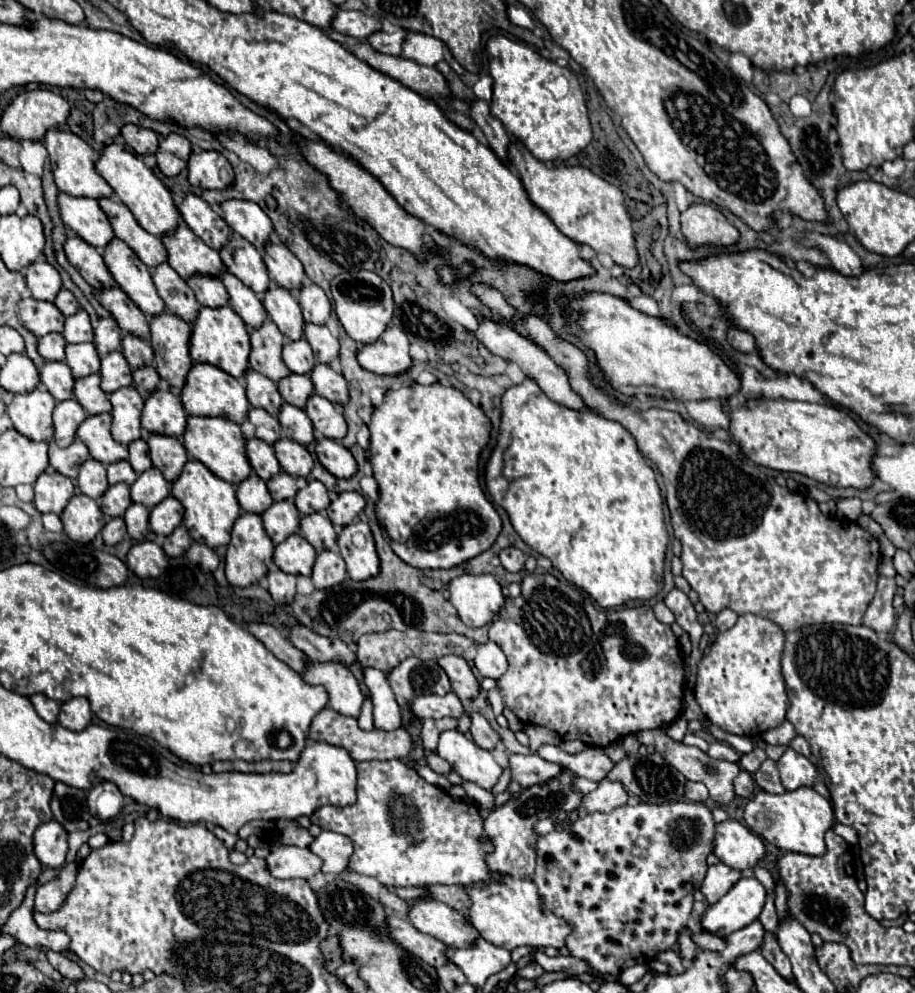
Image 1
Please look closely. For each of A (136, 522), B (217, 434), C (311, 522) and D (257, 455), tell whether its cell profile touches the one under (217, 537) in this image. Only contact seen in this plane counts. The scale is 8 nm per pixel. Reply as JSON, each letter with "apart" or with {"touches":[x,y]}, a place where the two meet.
{"A":"apart","B":{"touches":[212,472]},"C":"apart","D":"apart"}

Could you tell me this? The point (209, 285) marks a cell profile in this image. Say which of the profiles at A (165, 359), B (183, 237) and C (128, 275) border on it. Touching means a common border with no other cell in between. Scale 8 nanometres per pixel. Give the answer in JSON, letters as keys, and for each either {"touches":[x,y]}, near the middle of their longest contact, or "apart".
{"A":"apart","B":{"touches":[204,276]},"C":"apart"}

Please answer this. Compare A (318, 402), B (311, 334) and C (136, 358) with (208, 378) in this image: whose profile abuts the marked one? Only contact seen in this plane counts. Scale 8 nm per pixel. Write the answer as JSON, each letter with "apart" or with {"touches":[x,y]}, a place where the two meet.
{"A":"apart","B":"apart","C":"apart"}

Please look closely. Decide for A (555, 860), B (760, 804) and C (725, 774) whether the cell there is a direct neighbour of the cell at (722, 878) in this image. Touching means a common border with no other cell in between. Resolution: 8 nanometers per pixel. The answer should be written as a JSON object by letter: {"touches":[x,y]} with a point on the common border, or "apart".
{"A":{"touches":[703,877]},"B":"apart","C":"apart"}

